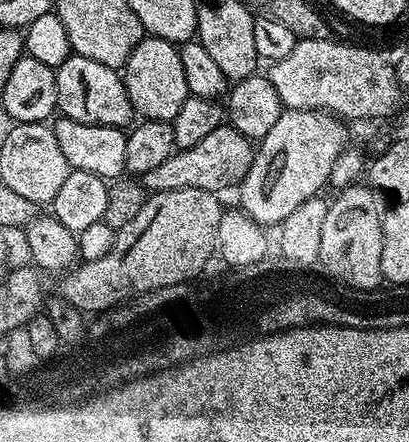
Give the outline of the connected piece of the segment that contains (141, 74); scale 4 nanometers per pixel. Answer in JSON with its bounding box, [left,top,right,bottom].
[124,35,190,122]

